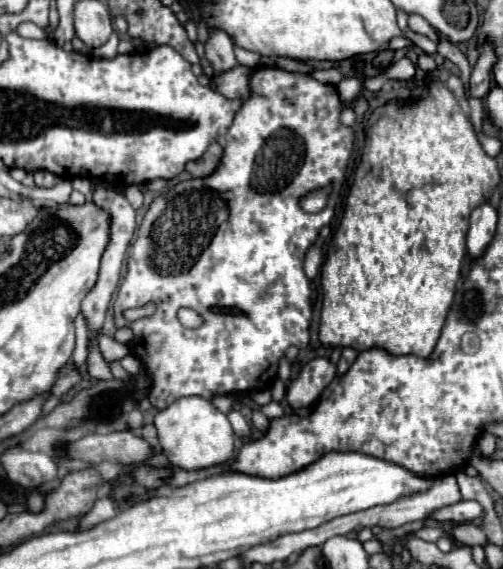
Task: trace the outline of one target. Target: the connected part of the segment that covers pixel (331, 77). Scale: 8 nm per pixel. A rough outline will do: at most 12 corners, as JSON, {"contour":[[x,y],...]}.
{"contour":[[321,69],[311,75],[321,83],[337,85],[343,75],[337,69]]}

